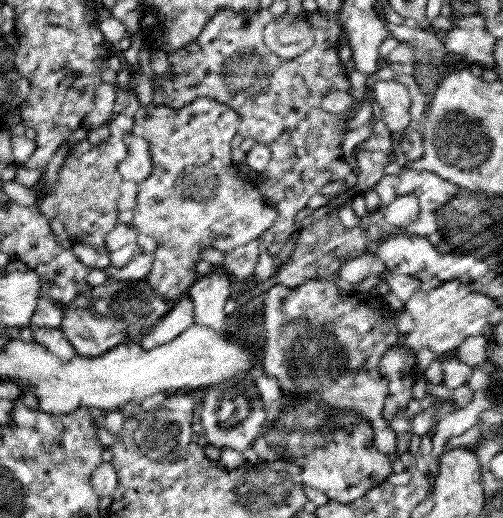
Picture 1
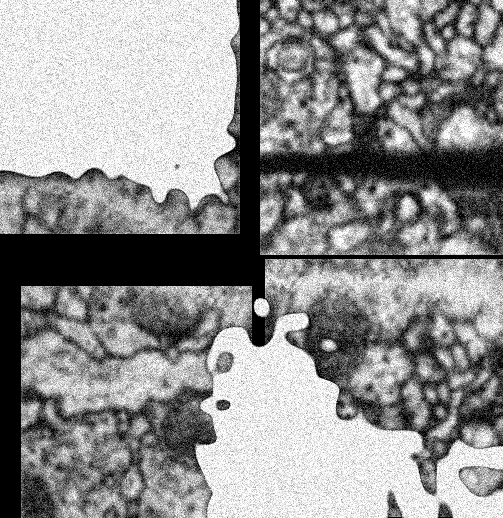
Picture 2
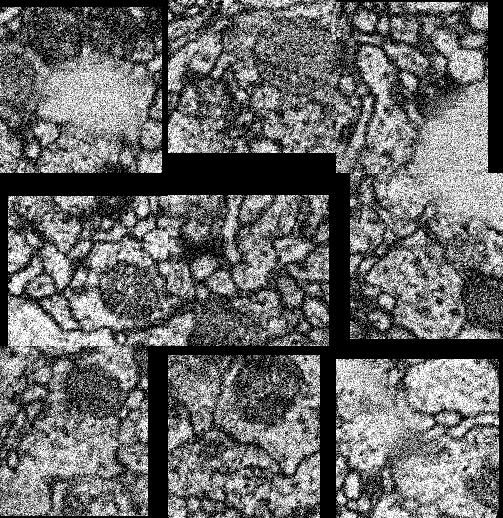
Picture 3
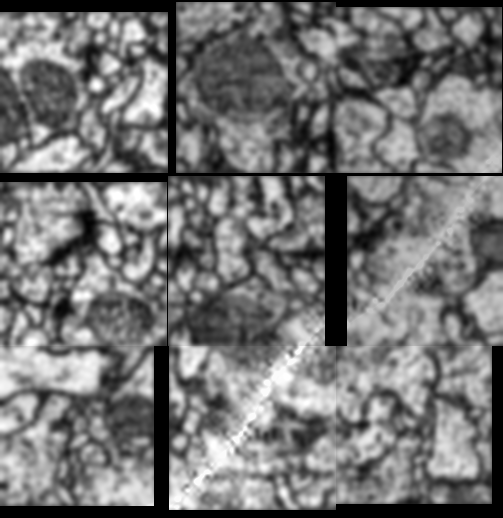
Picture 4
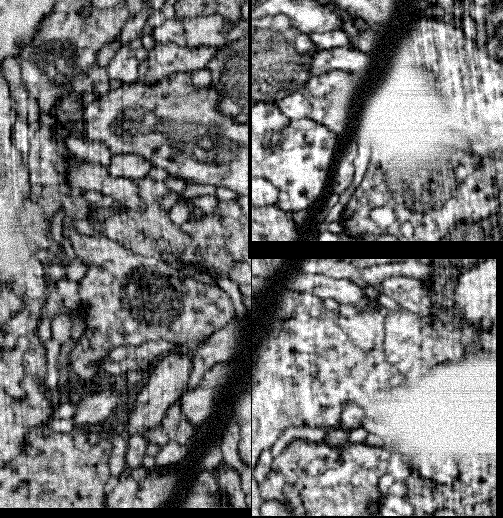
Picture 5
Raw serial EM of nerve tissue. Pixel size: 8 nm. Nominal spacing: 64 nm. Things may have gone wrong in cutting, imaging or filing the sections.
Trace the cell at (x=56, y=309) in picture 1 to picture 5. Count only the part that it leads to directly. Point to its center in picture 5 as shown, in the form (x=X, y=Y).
(x=62, y=325)

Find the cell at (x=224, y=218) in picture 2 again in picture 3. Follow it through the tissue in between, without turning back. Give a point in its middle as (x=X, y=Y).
(x=220, y=283)

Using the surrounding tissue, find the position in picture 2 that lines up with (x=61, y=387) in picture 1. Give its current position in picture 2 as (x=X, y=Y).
(x=88, y=389)

